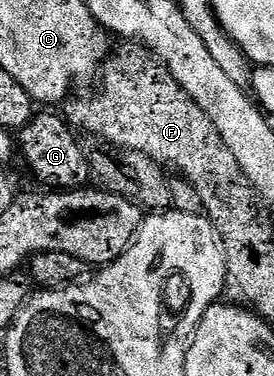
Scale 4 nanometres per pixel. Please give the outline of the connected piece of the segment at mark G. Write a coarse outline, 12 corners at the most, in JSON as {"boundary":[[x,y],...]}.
{"boundary":[[35,112],[16,145],[43,186],[92,181],[65,116]]}

